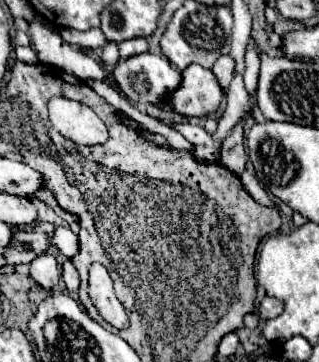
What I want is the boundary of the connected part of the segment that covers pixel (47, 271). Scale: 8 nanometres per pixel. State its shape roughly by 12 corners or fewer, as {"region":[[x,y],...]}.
{"region":[[51,254],[31,262],[31,278],[51,290],[61,268]]}

